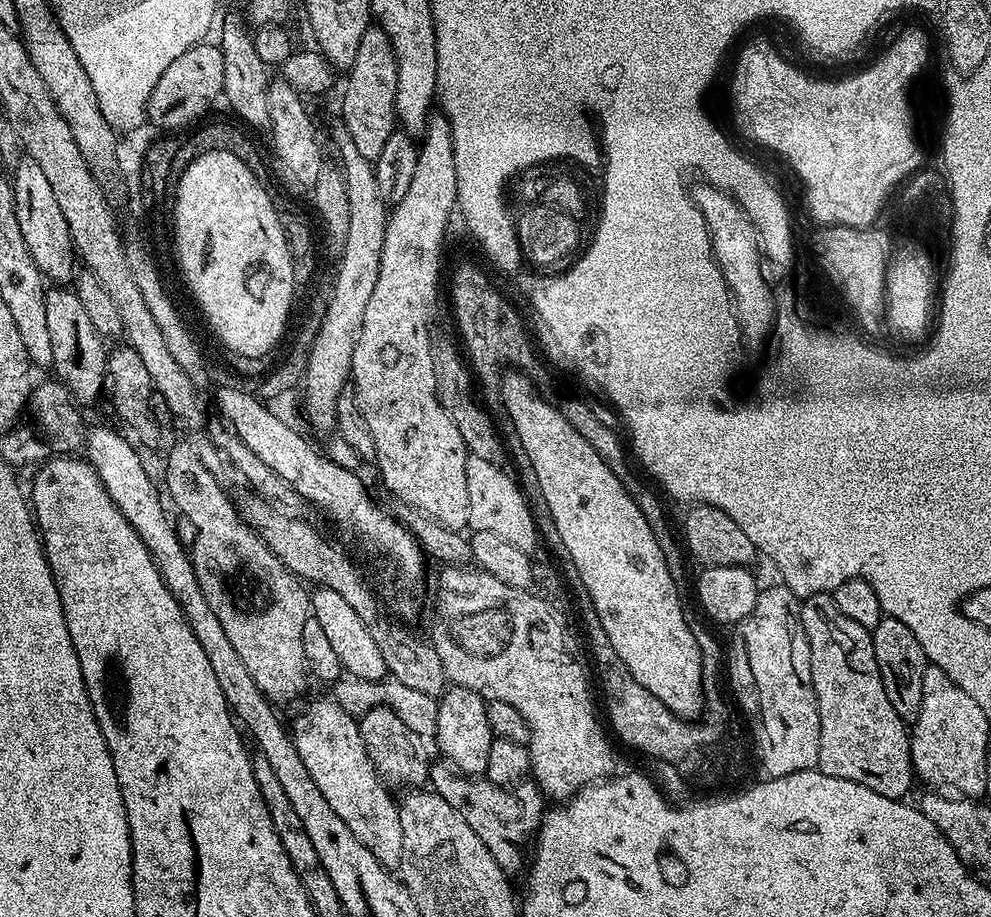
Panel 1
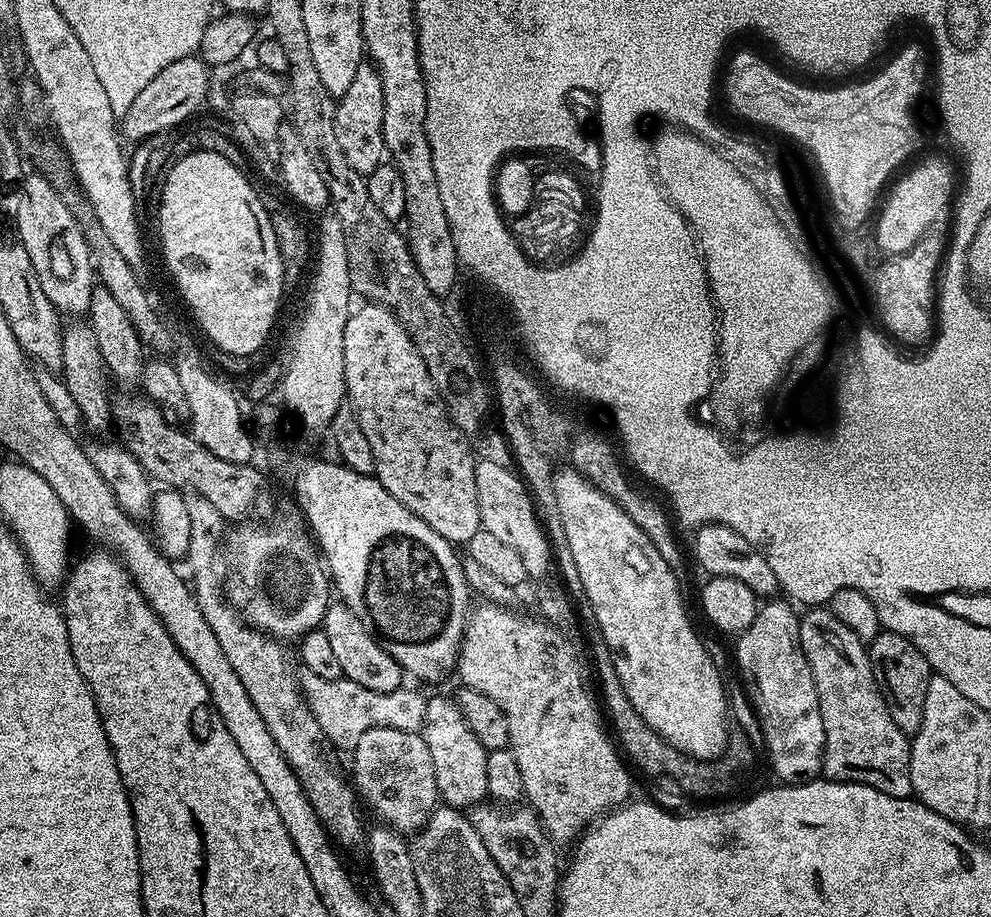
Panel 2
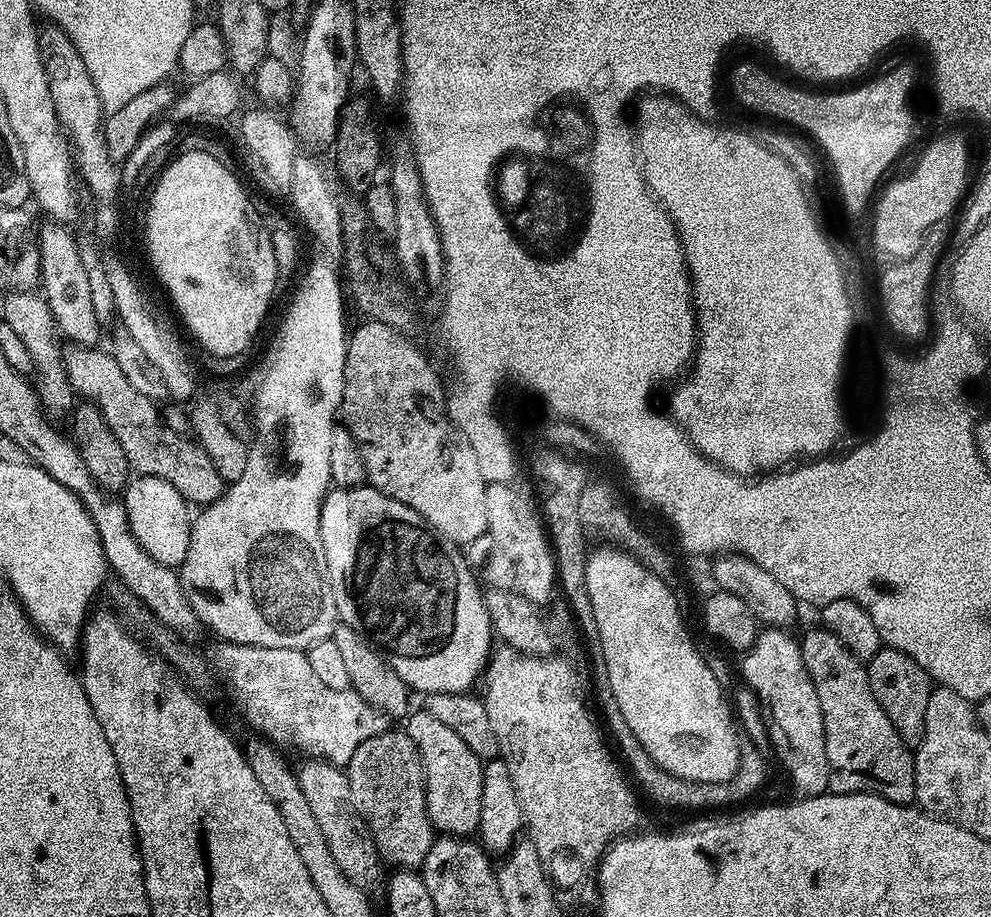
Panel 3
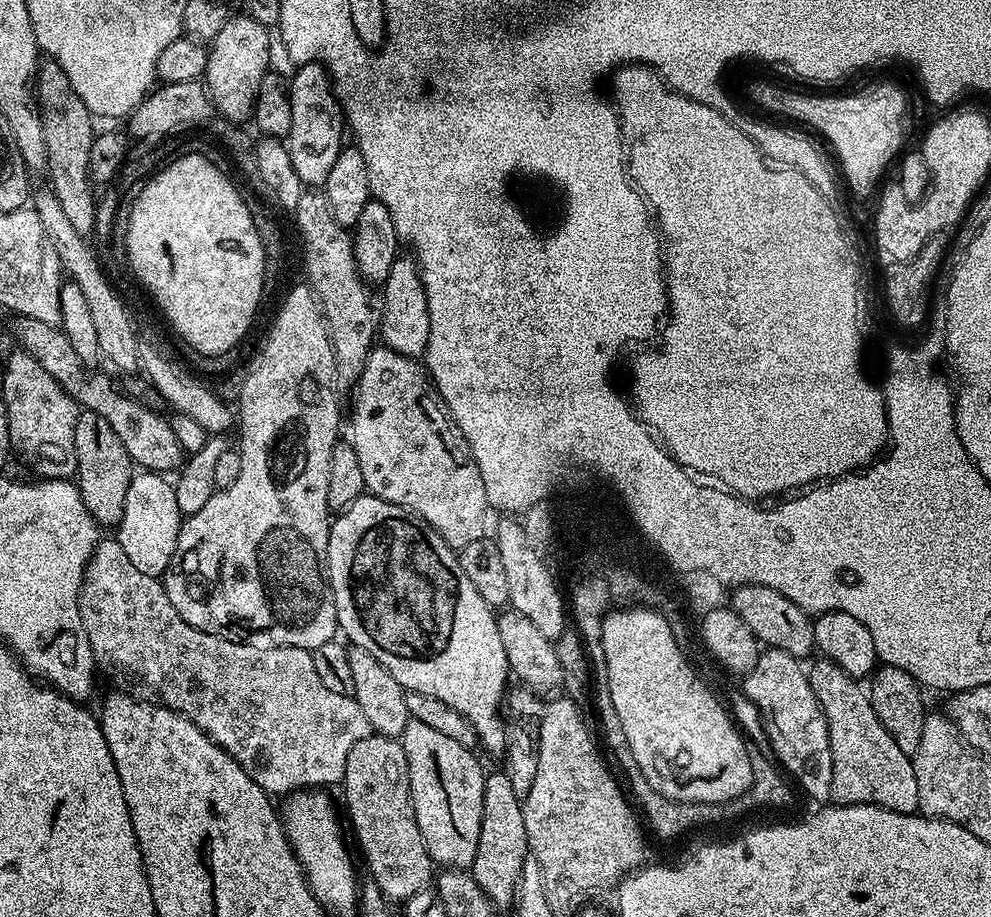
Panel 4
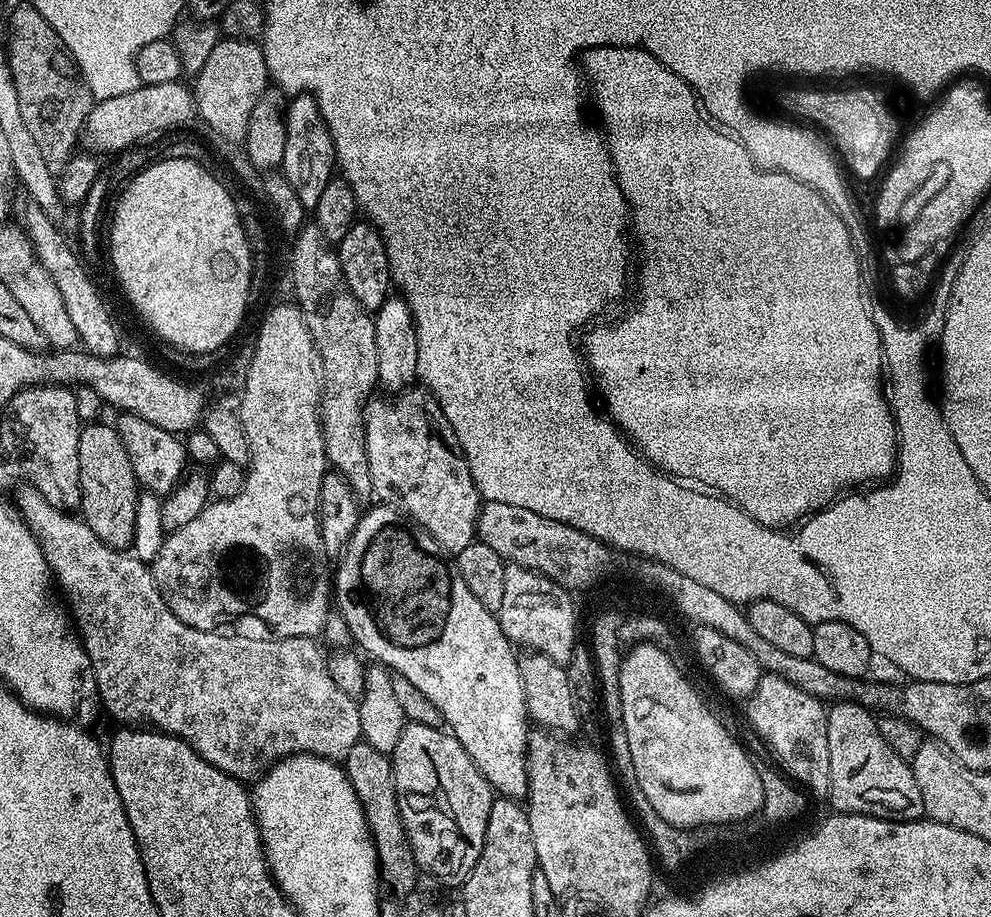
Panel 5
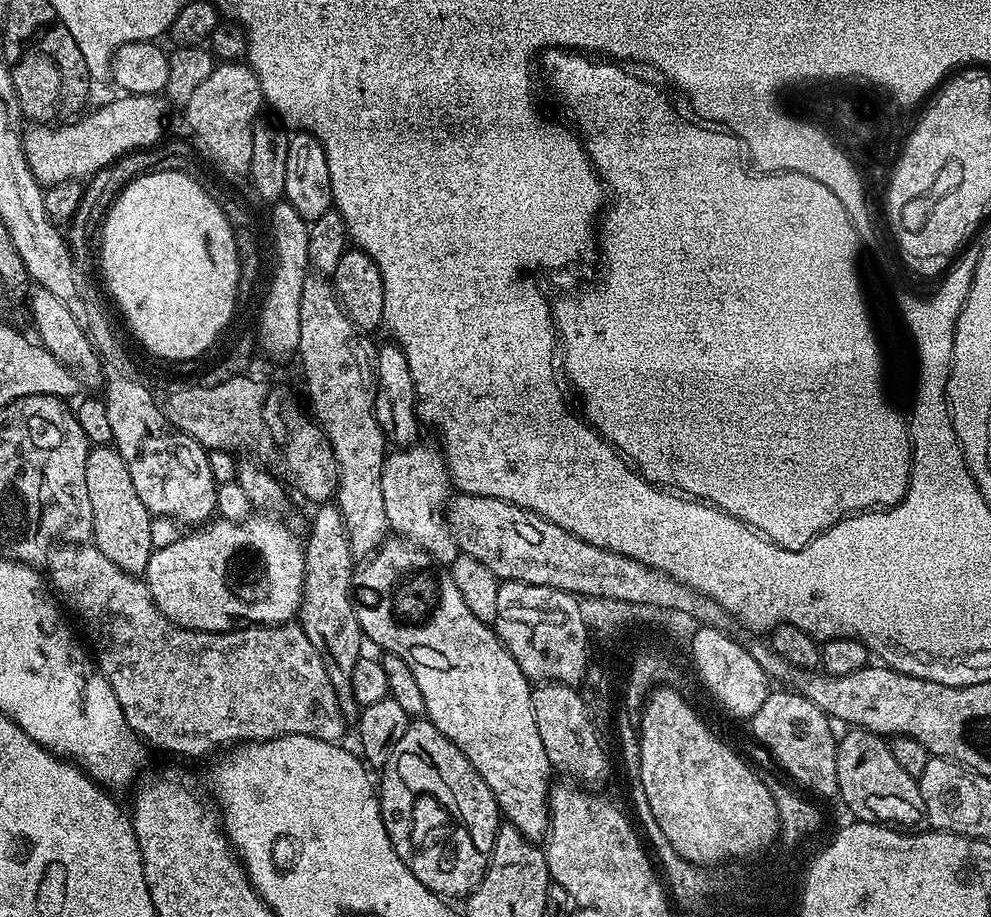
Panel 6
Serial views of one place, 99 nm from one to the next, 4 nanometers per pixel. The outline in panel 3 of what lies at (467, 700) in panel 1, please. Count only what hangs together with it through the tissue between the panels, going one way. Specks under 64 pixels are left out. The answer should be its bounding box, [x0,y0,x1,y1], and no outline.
[406,710,484,838]

